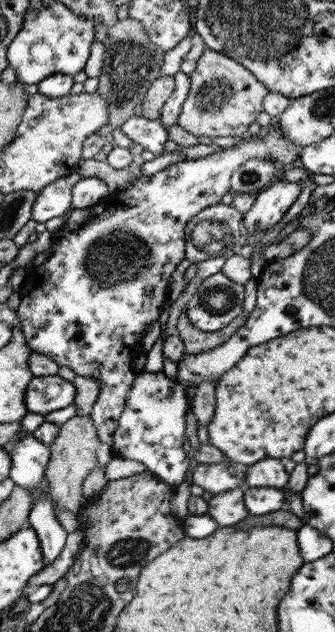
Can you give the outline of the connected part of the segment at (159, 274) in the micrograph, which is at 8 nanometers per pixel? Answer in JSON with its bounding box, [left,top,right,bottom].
[16,129,301,445]

